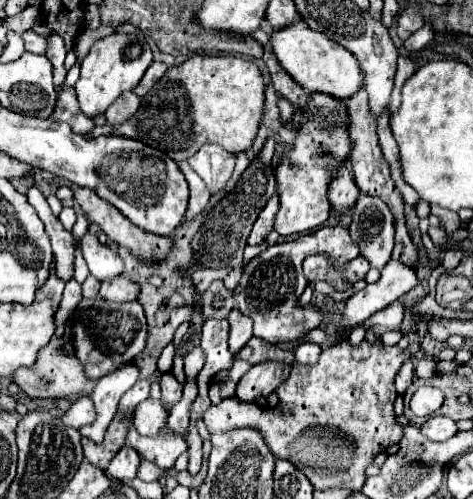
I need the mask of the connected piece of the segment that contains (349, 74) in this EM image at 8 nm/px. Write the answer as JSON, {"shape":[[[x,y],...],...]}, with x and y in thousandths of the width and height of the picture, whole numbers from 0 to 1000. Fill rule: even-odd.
{"shape":[[[630,42],[592,62],[579,62],[571,70],[571,82],[592,130],[617,150],[626,166],[634,166],[655,186],[672,182],[727,206],[774,170],[774,146],[765,142],[753,110],[740,106],[719,86],[693,78],[689,70],[660,62],[643,42]]]}

